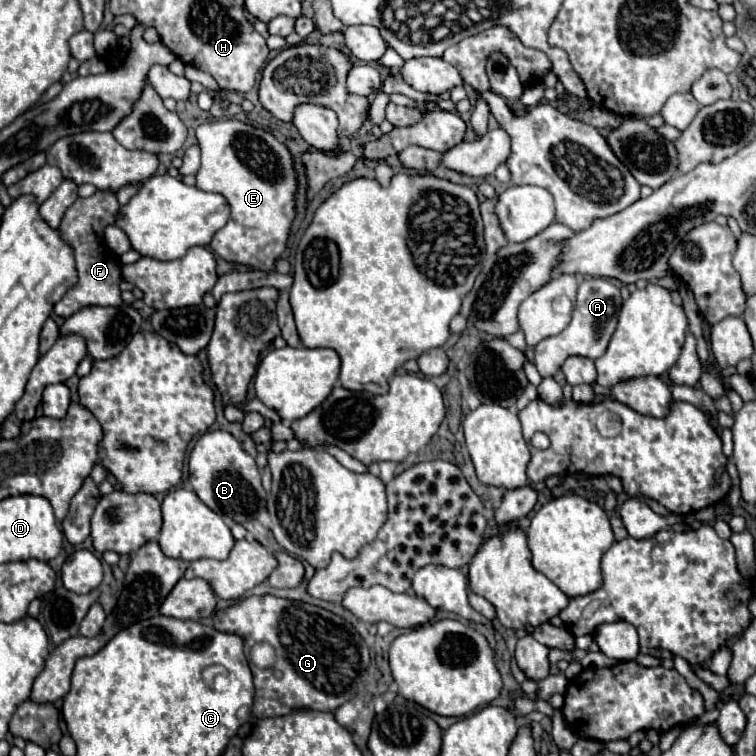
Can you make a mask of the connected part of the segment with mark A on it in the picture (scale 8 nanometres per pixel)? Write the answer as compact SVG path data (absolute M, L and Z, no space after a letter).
M585 278L579 284L579 294L577 294L571 324L561 334L549 336L535 346L533 362L539 370L539 374L553 376L569 356L587 356L591 360L599 358L607 350L607 344L615 332L615 326L619 320L619 310L621 310L621 294L619 294L619 288L611 280Z

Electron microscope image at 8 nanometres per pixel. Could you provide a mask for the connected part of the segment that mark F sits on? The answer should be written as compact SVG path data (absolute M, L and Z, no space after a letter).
M95 192L89 198L77 198L61 220L61 234L75 250L79 282L55 304L55 314L69 318L85 306L121 306L121 260L103 240L103 230L119 218L119 202L115 192Z

